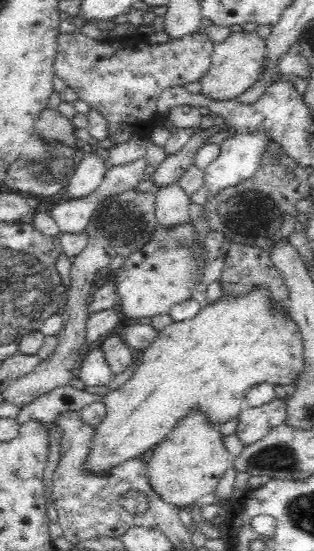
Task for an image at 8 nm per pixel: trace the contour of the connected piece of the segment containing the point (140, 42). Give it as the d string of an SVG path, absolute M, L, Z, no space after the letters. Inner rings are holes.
M78 29L71 34L60 33L57 40L59 46L55 56L54 74L65 82L67 88L75 92L77 99L87 103L93 111L97 111L105 119L109 128L109 138L113 139L115 145L125 142L133 134L149 138L159 120L155 110L161 92L167 88L183 87L187 82L198 81L210 65L215 45L205 32L193 33L166 43L155 43L140 33L129 38L98 41Z

